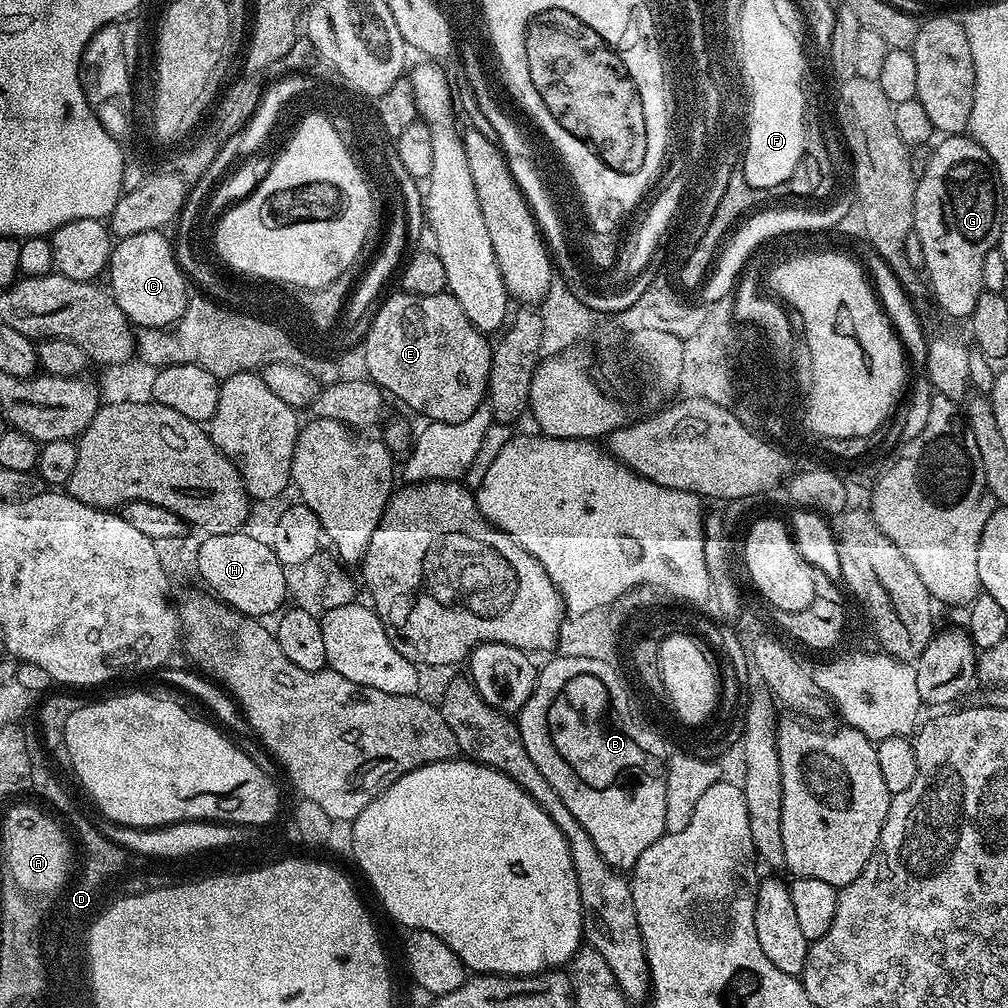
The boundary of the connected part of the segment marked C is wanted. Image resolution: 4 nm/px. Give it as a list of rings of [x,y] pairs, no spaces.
[[[136,230],[133,236],[128,236],[124,241],[117,243],[112,249],[112,256],[108,260],[106,277],[112,283],[110,294],[115,298],[116,305],[128,315],[129,321],[140,328],[166,328],[173,324],[186,310],[190,299],[188,292],[189,277],[177,260],[176,249],[173,241],[167,240],[160,230]]]

